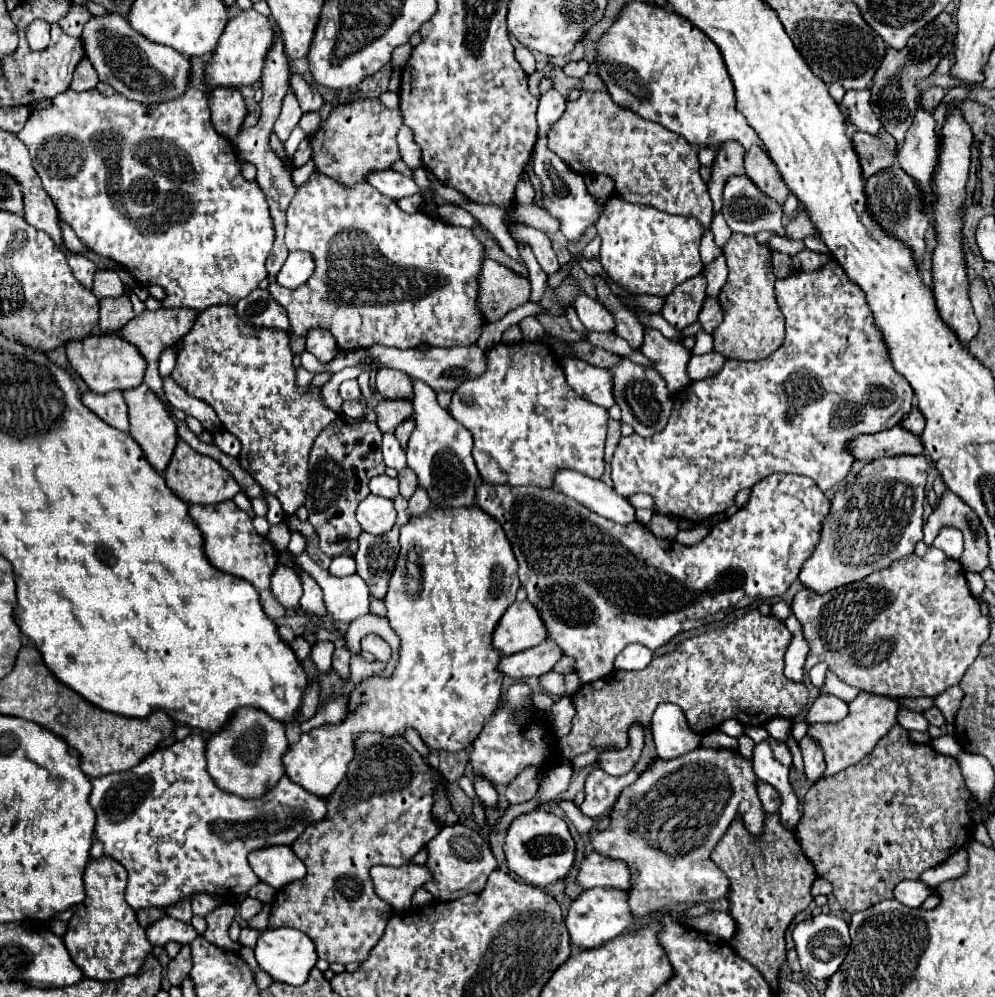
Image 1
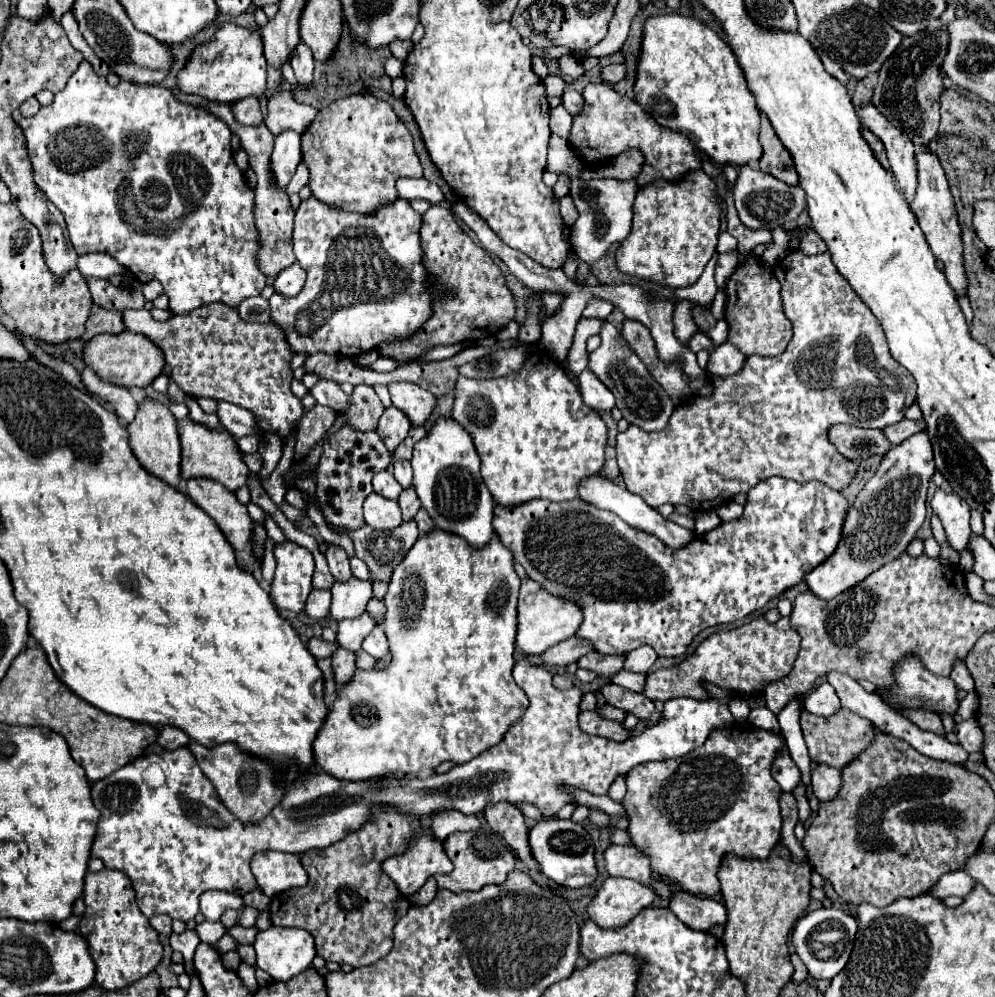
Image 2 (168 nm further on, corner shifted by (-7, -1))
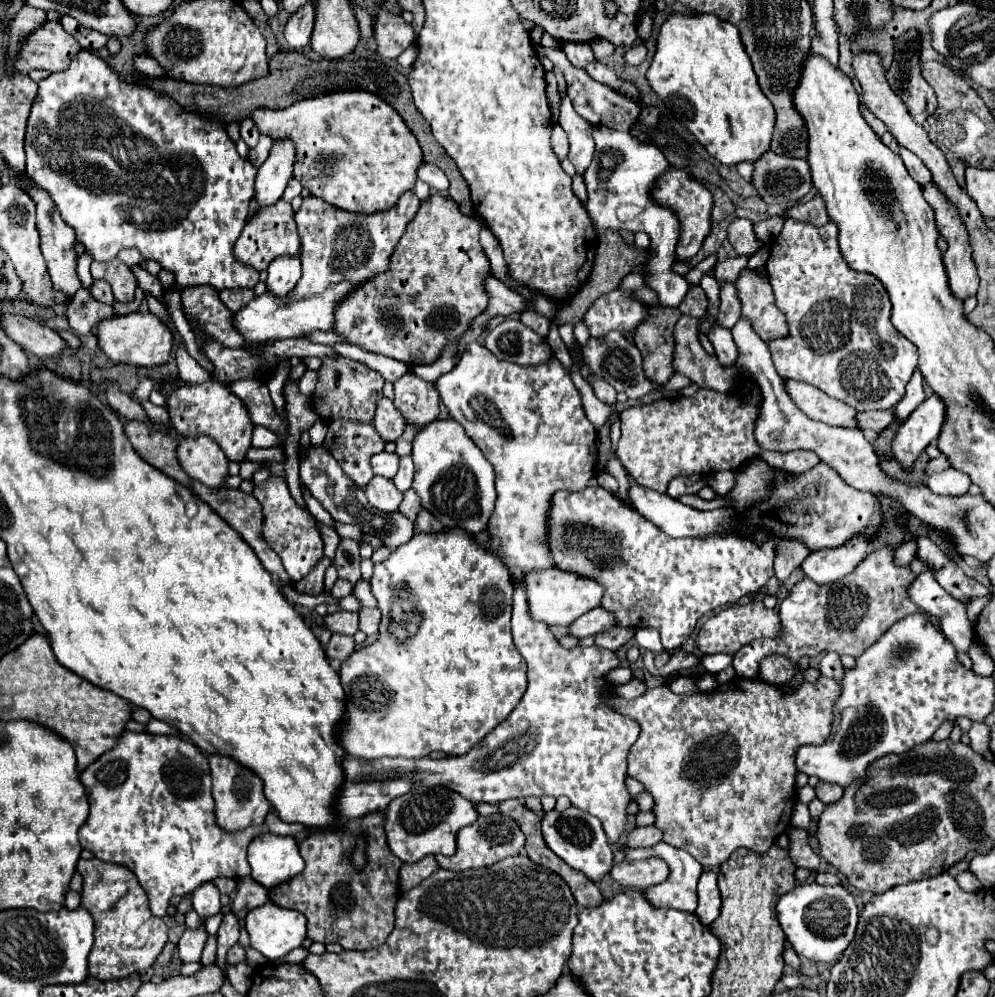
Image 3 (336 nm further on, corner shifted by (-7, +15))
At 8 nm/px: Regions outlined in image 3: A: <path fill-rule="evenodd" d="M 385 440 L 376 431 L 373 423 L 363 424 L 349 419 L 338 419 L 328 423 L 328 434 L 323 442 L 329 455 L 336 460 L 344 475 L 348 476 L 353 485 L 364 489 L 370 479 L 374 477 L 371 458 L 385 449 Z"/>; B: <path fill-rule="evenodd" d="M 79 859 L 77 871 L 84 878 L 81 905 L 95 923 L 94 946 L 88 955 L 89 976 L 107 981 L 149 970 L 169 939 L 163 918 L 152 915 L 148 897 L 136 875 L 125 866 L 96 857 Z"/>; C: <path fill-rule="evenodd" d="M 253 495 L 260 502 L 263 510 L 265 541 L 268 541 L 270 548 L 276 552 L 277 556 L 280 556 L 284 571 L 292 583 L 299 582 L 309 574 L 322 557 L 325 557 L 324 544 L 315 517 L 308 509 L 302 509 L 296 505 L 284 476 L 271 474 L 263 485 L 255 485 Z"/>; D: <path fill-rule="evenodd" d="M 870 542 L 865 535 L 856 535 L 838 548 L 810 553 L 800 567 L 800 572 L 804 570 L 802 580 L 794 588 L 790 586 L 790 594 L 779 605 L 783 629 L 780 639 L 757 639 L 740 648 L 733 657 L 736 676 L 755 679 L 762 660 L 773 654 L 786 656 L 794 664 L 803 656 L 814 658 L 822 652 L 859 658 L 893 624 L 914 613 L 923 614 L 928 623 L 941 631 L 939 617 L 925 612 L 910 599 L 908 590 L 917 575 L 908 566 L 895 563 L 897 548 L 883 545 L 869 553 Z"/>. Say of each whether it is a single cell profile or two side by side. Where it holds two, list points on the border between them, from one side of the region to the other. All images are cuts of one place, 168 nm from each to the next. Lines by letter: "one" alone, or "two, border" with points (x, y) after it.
A: one
B: one
C: one
D: two, border (868, 552), (850, 573), (830, 583), (821, 584), (809, 577), (802, 576)

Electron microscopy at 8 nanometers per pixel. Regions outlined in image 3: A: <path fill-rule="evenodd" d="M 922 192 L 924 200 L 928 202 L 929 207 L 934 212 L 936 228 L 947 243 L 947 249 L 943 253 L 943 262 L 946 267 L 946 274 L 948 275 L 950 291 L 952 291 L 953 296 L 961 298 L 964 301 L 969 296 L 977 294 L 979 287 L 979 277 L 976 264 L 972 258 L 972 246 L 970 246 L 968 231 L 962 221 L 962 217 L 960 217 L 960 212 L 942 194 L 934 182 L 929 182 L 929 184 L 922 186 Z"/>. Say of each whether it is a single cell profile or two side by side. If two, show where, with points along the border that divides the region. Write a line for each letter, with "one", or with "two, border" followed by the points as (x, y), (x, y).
A: one

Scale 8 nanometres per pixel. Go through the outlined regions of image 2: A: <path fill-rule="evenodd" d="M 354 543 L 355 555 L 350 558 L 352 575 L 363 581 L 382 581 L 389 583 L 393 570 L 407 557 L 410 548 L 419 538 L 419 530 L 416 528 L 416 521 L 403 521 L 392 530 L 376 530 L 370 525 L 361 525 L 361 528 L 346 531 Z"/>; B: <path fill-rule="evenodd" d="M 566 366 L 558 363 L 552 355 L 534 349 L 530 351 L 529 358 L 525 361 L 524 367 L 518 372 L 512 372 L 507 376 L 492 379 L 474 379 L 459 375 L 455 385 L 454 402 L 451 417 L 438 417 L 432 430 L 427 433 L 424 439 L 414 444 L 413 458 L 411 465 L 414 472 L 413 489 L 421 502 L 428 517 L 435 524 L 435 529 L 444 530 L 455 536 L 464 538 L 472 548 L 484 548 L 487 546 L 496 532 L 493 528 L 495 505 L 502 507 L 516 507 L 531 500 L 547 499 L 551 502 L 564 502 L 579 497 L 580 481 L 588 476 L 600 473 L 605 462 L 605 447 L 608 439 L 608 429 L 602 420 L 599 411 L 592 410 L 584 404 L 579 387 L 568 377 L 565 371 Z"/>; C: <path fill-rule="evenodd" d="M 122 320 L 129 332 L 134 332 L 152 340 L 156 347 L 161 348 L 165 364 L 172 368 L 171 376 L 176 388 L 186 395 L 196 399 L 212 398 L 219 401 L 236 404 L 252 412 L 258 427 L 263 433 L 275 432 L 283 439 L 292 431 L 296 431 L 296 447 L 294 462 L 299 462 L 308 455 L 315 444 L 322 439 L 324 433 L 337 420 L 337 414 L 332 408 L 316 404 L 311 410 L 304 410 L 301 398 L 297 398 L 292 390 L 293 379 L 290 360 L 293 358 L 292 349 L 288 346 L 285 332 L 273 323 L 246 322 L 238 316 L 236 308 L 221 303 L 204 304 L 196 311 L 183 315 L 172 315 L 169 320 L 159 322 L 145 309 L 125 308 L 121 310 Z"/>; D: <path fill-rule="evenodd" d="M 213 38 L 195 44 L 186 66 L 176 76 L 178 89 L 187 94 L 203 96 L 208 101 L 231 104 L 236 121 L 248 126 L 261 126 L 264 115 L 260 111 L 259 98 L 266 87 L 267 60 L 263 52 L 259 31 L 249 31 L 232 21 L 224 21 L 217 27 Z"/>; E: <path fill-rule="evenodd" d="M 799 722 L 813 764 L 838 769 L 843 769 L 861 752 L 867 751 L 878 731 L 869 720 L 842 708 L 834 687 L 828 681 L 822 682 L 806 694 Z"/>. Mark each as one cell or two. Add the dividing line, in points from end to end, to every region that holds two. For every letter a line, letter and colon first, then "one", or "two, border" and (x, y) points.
A: two, border (355, 556), (359, 557), (367, 566), (368, 575), (371, 580)
B: two, border (451, 418), (469, 433), (479, 455), (481, 477), (491, 493), (495, 504)
C: one
D: two, border (258, 98), (254, 96), (242, 97), (230, 103)
E: two, border (803, 708), (813, 714), (824, 716), (832, 715), (842, 708)

